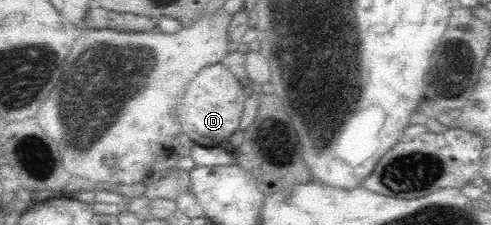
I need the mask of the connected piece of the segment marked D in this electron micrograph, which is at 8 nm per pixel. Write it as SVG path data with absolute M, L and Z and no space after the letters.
M222 64L199 69L198 76L186 88L177 110L181 130L194 144L207 147L226 145L226 139L239 130L244 102L250 97L248 95L253 94L253 91L240 84L239 79Z

